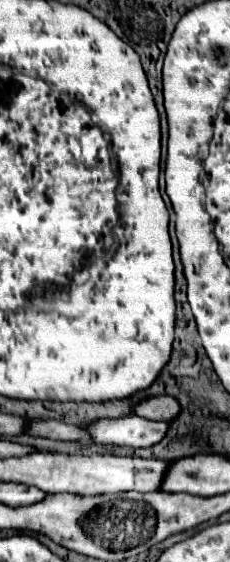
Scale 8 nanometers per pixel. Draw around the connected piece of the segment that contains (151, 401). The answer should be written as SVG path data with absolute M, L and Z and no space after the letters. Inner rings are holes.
M159 395L159 397L149 397L143 399L141 403L137 403L133 407L133 413L145 419L153 419L153 421L171 421L179 415L179 403L173 397L167 395Z

